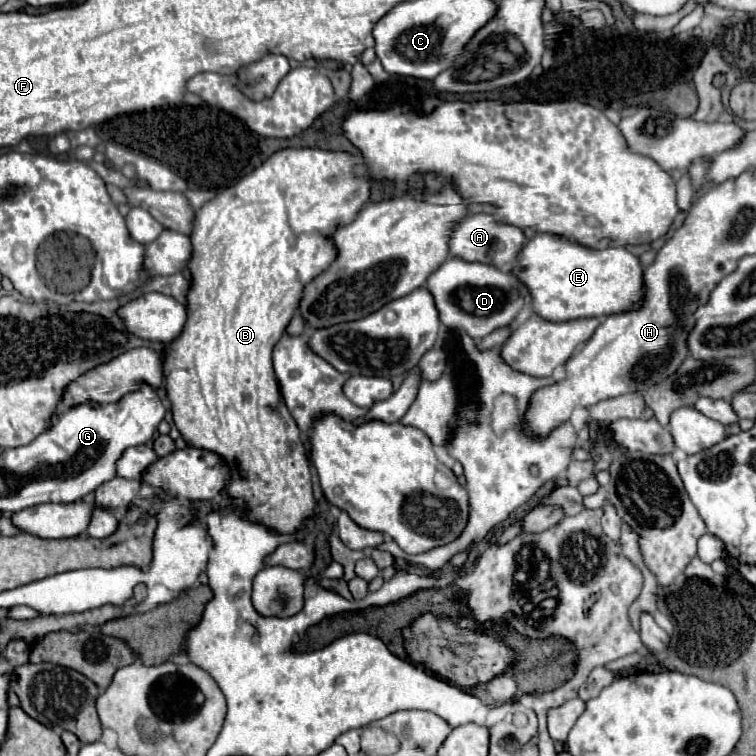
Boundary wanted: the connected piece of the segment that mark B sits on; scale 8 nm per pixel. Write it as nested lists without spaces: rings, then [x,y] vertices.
[[[289,147],[289,149],[281,149],[281,151],[273,153],[261,167],[257,167],[255,171],[245,175],[237,185],[221,189],[211,201],[207,201],[201,209],[197,209],[195,217],[193,217],[193,225],[191,225],[191,233],[189,233],[193,253],[191,253],[191,259],[187,265],[187,269],[191,271],[191,283],[189,283],[189,291],[185,297],[187,299],[187,321],[185,321],[181,335],[165,347],[165,351],[167,351],[167,357],[163,361],[165,377],[167,377],[165,393],[167,393],[167,399],[171,401],[171,413],[173,413],[175,427],[179,429],[185,443],[191,447],[207,449],[211,453],[221,455],[225,459],[225,463],[233,469],[231,485],[223,493],[233,499],[241,497],[243,501],[247,501],[247,507],[255,511],[255,517],[259,517],[259,523],[263,523],[267,529],[271,529],[277,535],[293,535],[295,531],[301,531],[305,527],[305,521],[315,517],[317,505],[315,505],[313,489],[311,489],[311,471],[309,471],[309,459],[305,453],[305,443],[301,439],[301,431],[299,431],[295,419],[291,417],[291,413],[279,393],[279,383],[275,379],[273,365],[271,365],[271,351],[273,351],[275,343],[283,337],[283,331],[299,305],[299,297],[303,295],[303,285],[307,281],[315,279],[335,259],[335,247],[331,245],[331,241],[327,241],[327,237],[335,231],[335,227],[347,225],[355,219],[355,213],[369,199],[369,187],[371,187],[371,183],[367,179],[367,169],[359,157],[351,157],[351,155],[345,155],[339,151]]]

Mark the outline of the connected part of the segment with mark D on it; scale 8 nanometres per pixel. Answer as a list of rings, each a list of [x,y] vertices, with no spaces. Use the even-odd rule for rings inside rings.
[[[449,257],[435,273],[431,273],[427,289],[431,289],[435,297],[441,323],[449,329],[463,329],[475,339],[513,323],[519,309],[529,305],[527,287],[517,279],[515,267],[495,269],[483,263],[467,263],[457,257]]]

